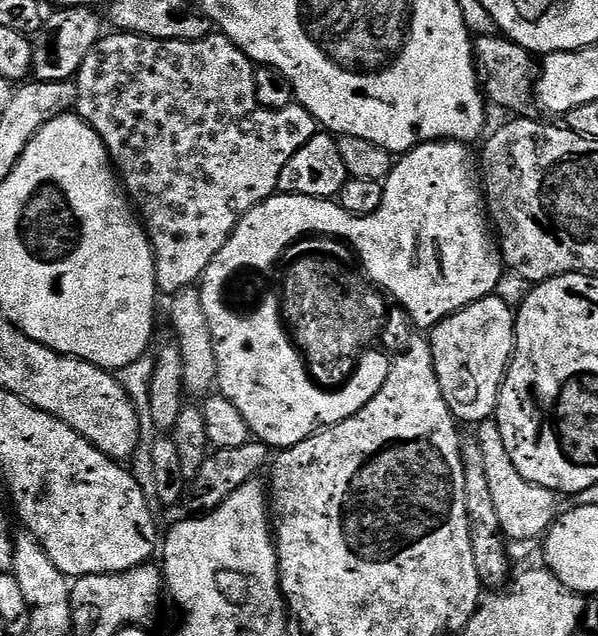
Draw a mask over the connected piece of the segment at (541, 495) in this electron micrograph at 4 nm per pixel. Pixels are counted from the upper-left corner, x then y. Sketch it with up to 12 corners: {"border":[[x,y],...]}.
{"border":[[494,419],[477,428],[508,541],[546,537],[556,493],[513,466]]}

